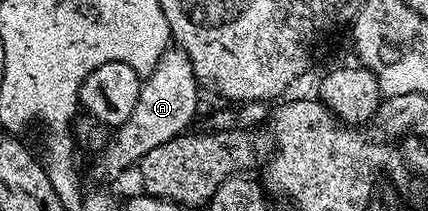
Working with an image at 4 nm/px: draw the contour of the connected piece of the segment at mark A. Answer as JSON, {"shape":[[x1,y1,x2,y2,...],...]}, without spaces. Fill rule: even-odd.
{"shape":[[179,49,165,51,160,64,141,82,134,113,130,113,127,121,111,132,112,140,105,145,104,152,100,155,101,173,120,175,127,167,135,168,141,157,150,153,150,149,185,134,191,128,188,126,196,115,199,90,201,88,198,86,192,62,188,60,186,53]]}

